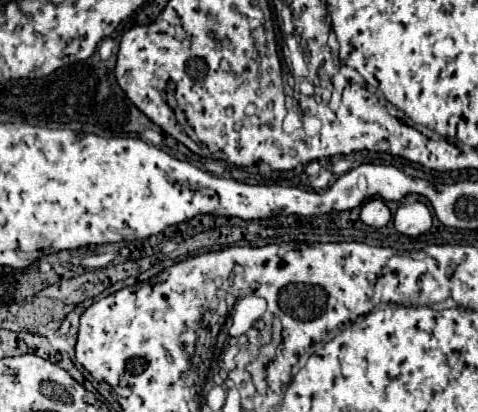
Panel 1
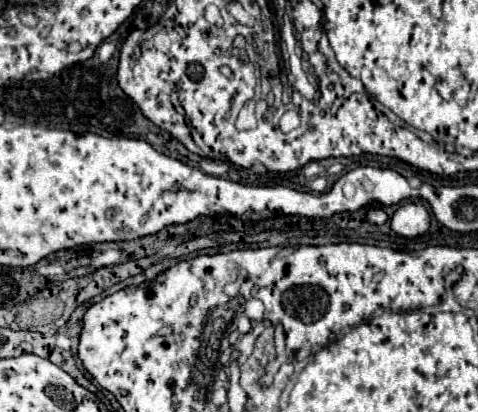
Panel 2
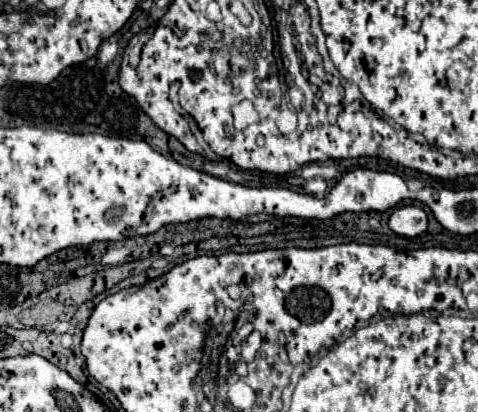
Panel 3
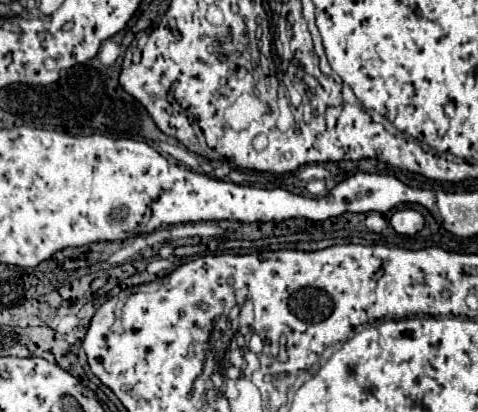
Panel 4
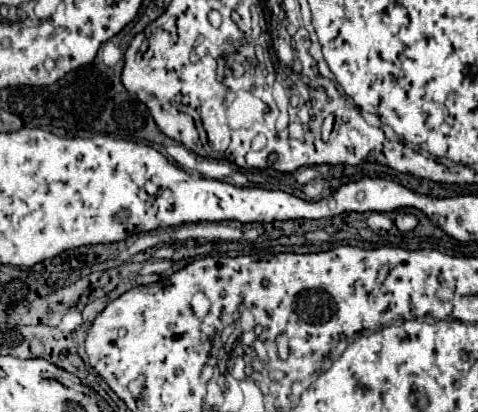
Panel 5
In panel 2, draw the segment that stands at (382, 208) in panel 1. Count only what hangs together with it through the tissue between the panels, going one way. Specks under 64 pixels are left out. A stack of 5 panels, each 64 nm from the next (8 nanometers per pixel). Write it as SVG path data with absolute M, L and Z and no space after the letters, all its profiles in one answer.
M370 206L370 208L366 210L366 220L380 226L380 224L384 224L384 222L388 220L388 214L386 214L380 206Z

